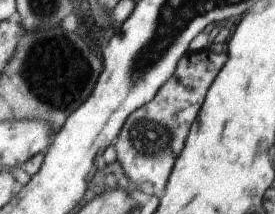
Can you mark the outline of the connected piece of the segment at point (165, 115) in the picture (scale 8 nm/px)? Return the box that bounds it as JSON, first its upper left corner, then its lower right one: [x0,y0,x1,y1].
[115,50,227,197]

